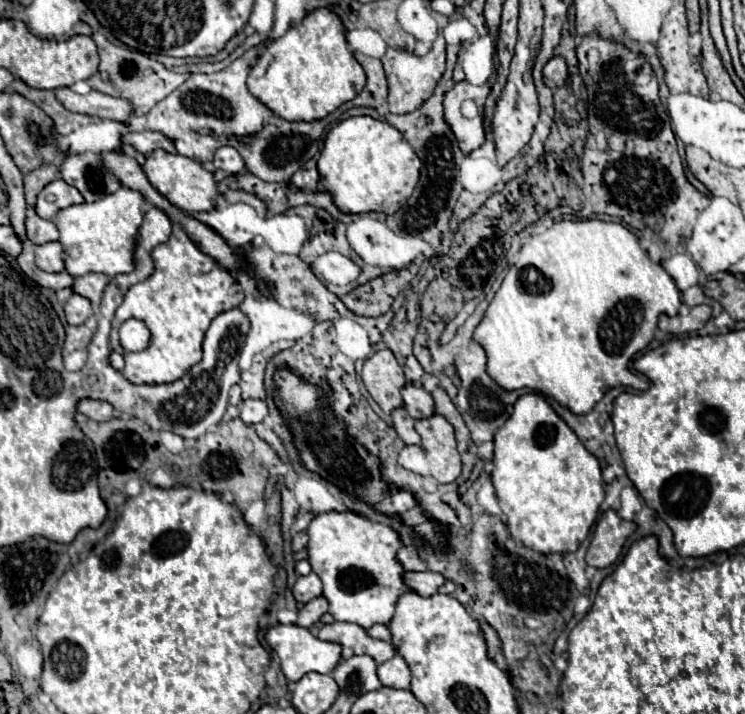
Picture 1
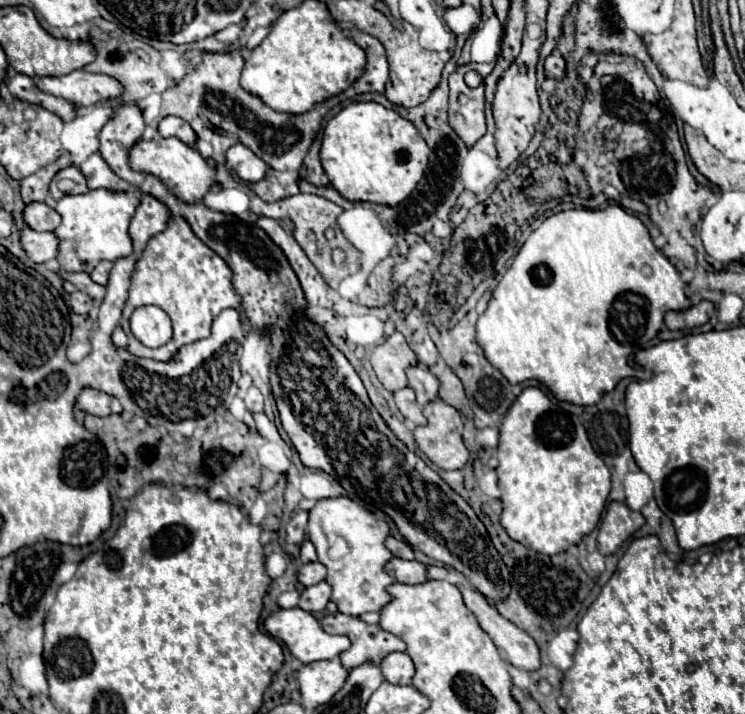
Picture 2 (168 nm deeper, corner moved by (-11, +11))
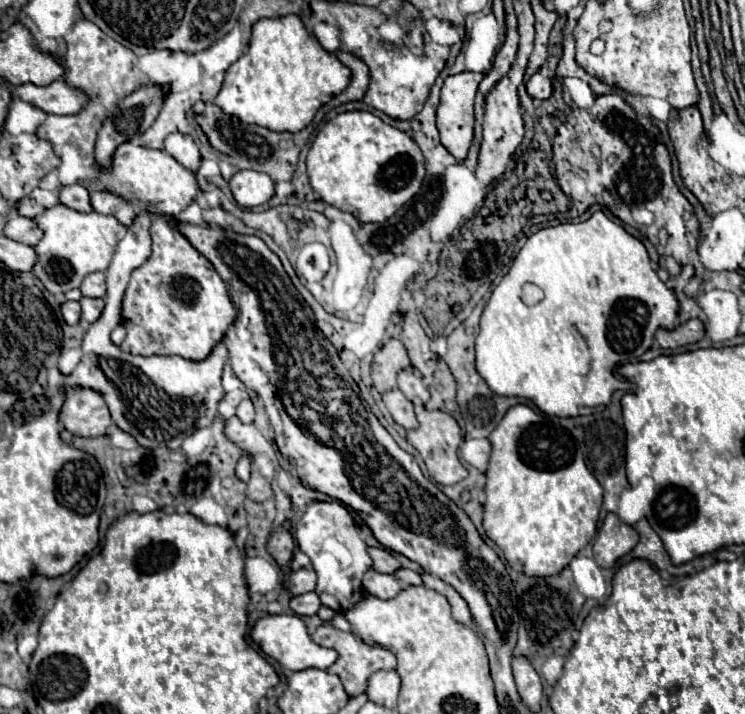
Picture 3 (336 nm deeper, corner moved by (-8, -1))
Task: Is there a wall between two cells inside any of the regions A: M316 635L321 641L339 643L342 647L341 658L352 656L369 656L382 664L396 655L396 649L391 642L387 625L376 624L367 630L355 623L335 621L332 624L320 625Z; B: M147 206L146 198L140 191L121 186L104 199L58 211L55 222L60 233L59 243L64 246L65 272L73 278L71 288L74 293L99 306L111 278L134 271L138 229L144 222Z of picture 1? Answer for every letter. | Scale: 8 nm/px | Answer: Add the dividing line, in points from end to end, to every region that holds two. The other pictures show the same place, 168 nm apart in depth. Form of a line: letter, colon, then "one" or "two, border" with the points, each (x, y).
A: two, border (367, 630), (374, 638), (390, 642)
B: two, border (72, 277), (88, 272), (101, 272), (110, 278)

